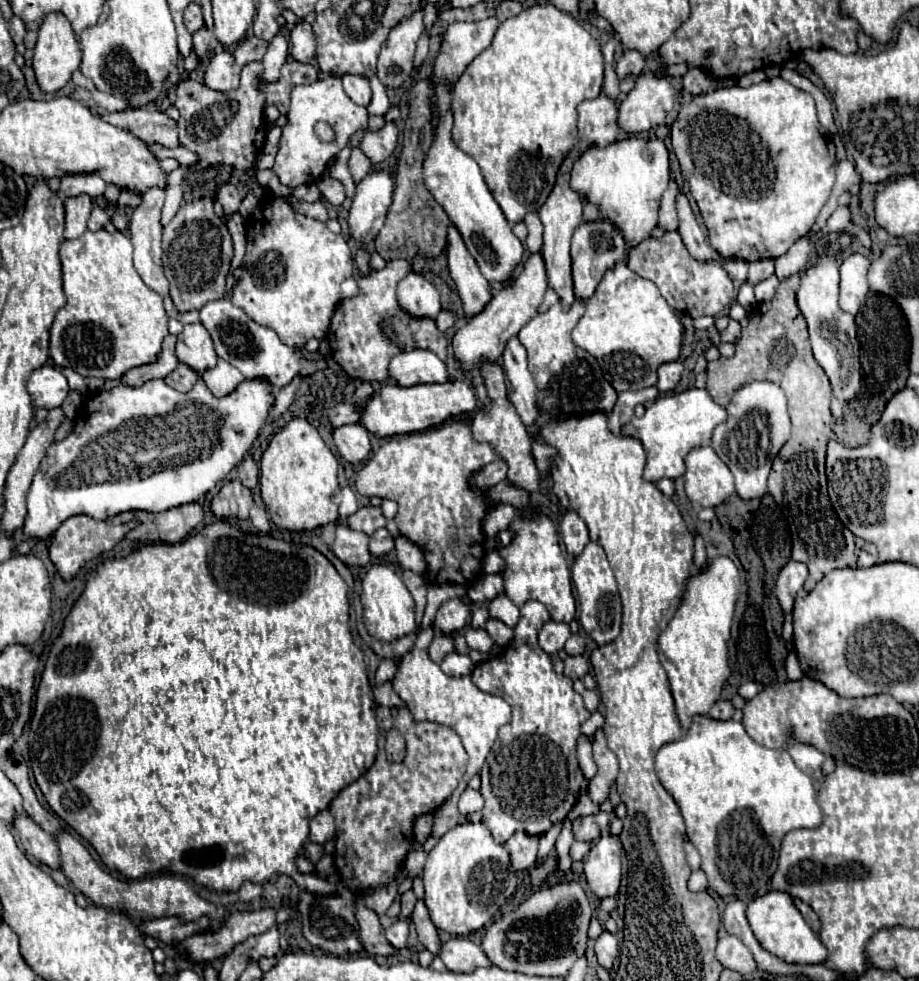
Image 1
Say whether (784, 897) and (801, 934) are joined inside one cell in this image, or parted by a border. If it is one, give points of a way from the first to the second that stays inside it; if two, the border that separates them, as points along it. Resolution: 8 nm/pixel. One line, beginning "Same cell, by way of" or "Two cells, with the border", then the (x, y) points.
Same cell, by way of (799, 924)

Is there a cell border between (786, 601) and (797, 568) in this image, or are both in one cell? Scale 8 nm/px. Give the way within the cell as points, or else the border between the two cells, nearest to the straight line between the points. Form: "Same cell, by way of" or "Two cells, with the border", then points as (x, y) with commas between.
Same cell, by way of (783, 578)

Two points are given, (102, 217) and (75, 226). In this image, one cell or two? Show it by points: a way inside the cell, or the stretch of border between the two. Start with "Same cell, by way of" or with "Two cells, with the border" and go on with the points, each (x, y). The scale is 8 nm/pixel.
Two cells, with the border (87, 229), (87, 223), (91, 211), (93, 210), (93, 205), (95, 203)

